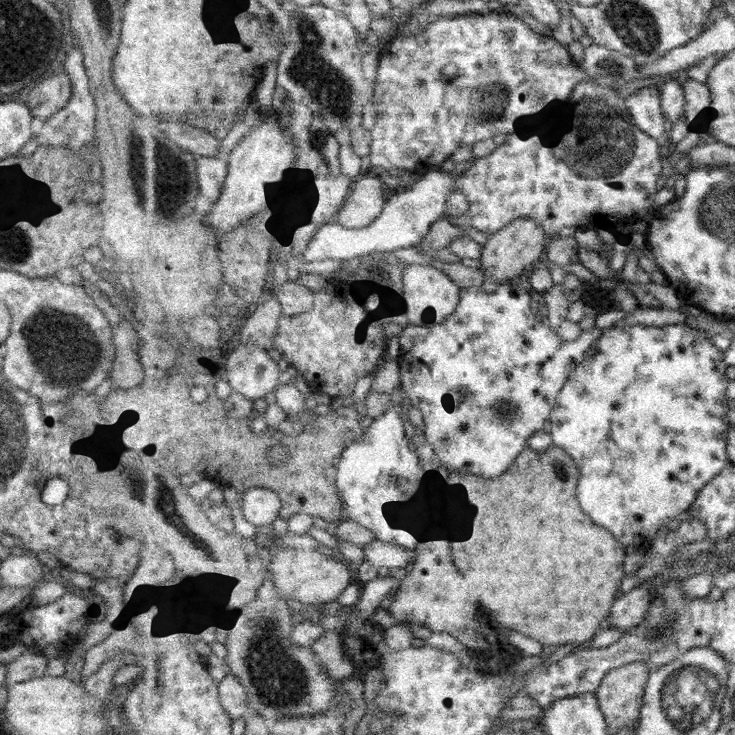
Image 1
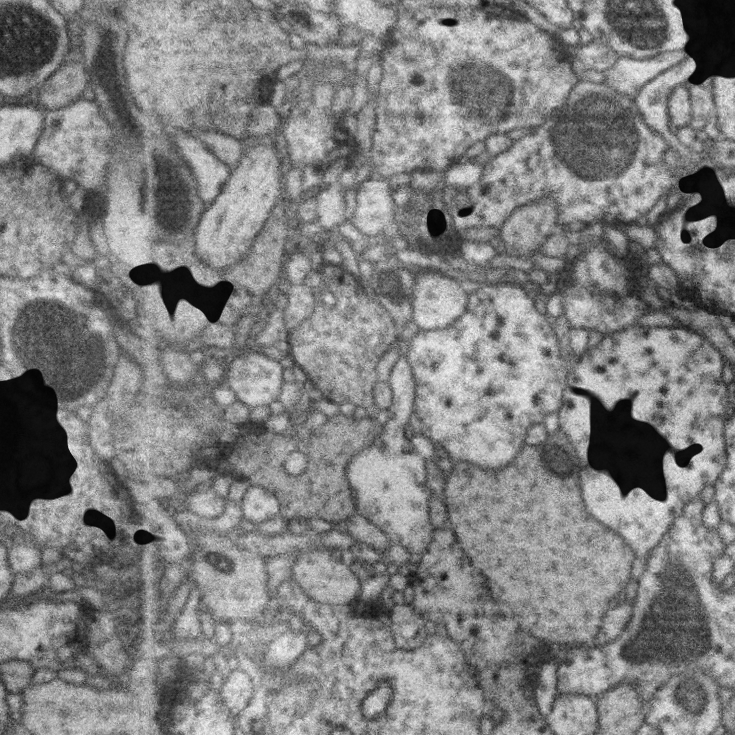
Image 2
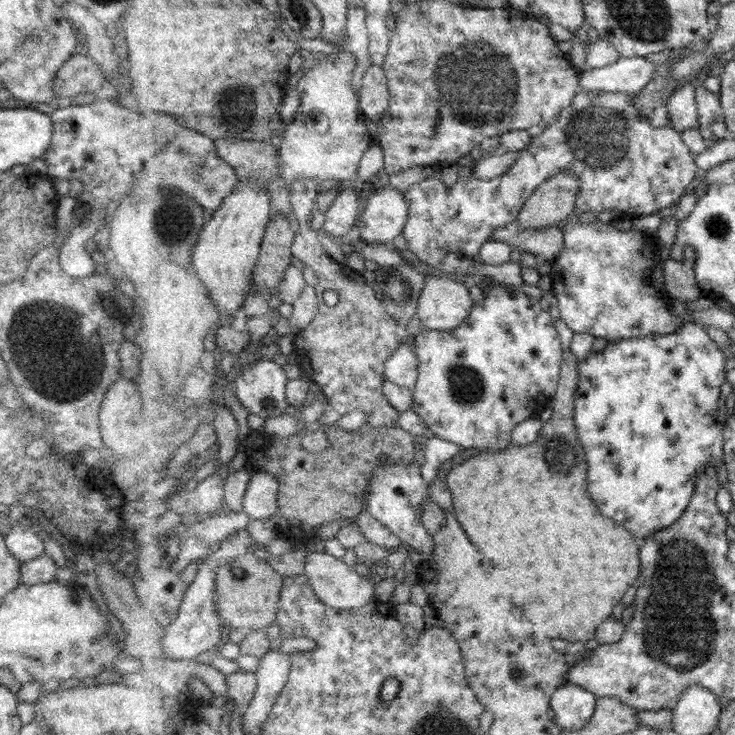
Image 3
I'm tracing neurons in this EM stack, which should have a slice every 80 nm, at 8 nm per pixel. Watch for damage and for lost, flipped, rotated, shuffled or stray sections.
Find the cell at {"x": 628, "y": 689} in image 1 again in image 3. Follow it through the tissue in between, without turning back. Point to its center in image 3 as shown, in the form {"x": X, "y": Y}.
{"x": 613, "y": 718}

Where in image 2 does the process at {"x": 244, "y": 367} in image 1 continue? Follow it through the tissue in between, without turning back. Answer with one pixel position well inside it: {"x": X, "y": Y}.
{"x": 255, "y": 379}

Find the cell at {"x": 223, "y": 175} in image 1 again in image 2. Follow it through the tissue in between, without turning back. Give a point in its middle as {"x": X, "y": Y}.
{"x": 213, "y": 175}

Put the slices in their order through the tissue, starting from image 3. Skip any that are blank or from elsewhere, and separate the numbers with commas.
3, 2, 1

